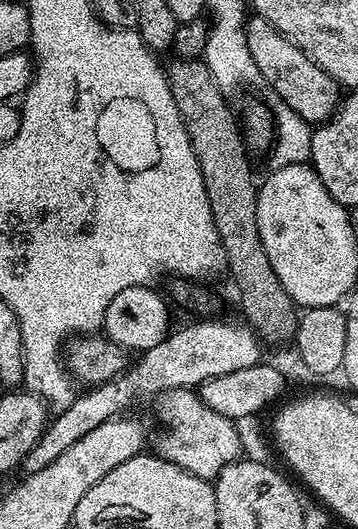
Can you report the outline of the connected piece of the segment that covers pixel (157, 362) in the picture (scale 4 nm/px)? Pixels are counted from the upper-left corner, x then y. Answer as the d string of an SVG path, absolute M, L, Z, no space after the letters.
M200 319L193 325L184 325L181 329L173 328L168 336L157 343L155 347L143 350L136 362L131 362L123 373L117 373L106 383L85 388L76 396L74 403L66 407L66 411L55 414L49 420L44 434L34 443L34 447L26 455L22 466L25 474L34 471L42 471L49 463L54 463L58 455L62 455L82 435L90 435L94 427L112 420L114 417L127 414L131 405L139 401L155 399L160 394L170 389L192 389L206 379L217 379L220 375L227 375L230 371L241 370L246 367L254 367L262 361L260 348L262 342L256 336L251 325L236 321L208 321L212 319Z

